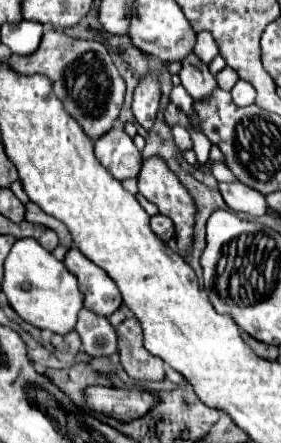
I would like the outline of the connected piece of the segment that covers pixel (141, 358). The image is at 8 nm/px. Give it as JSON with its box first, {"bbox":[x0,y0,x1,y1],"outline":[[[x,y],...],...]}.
{"bbox":[115,318,163,380],"outline":[[[137,318],[123,320],[115,330],[119,338],[119,356],[125,372],[135,380],[163,380],[163,362],[161,358],[147,354]]]}

